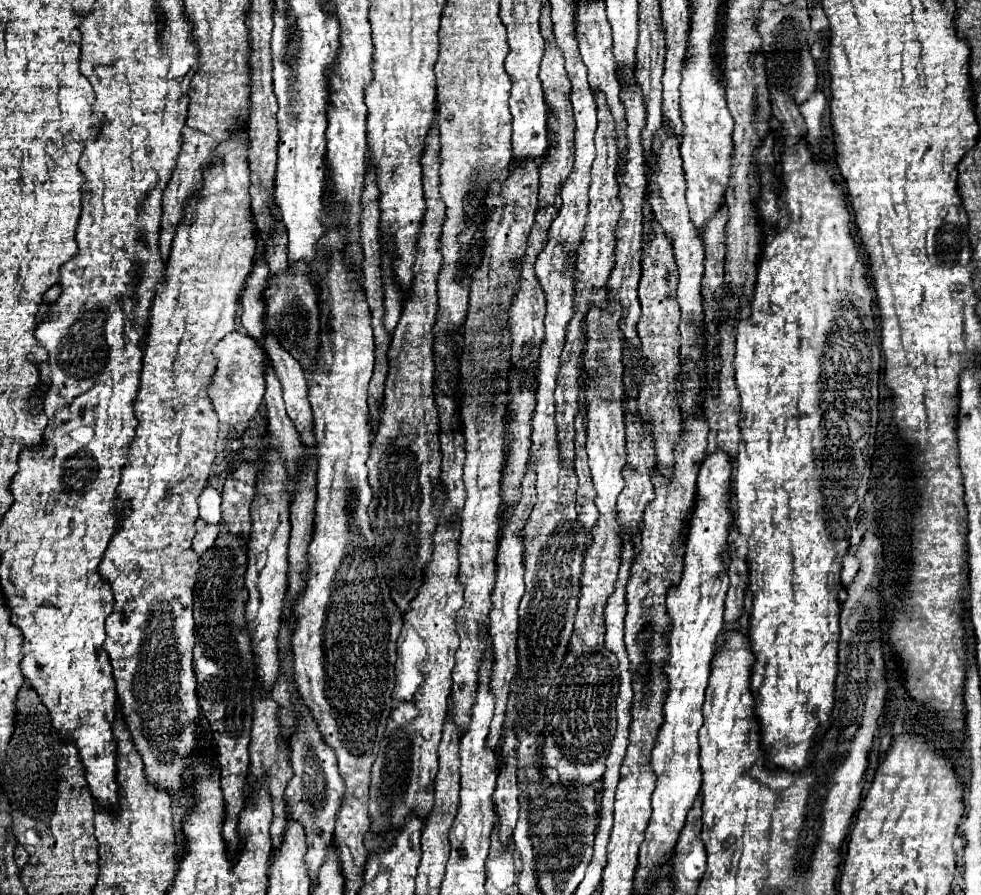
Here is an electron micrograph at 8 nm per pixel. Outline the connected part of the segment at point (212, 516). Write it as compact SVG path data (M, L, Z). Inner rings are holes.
M204 486L204 490L198 496L198 506L200 506L200 518L208 524L218 524L220 518L220 492L214 486Z

